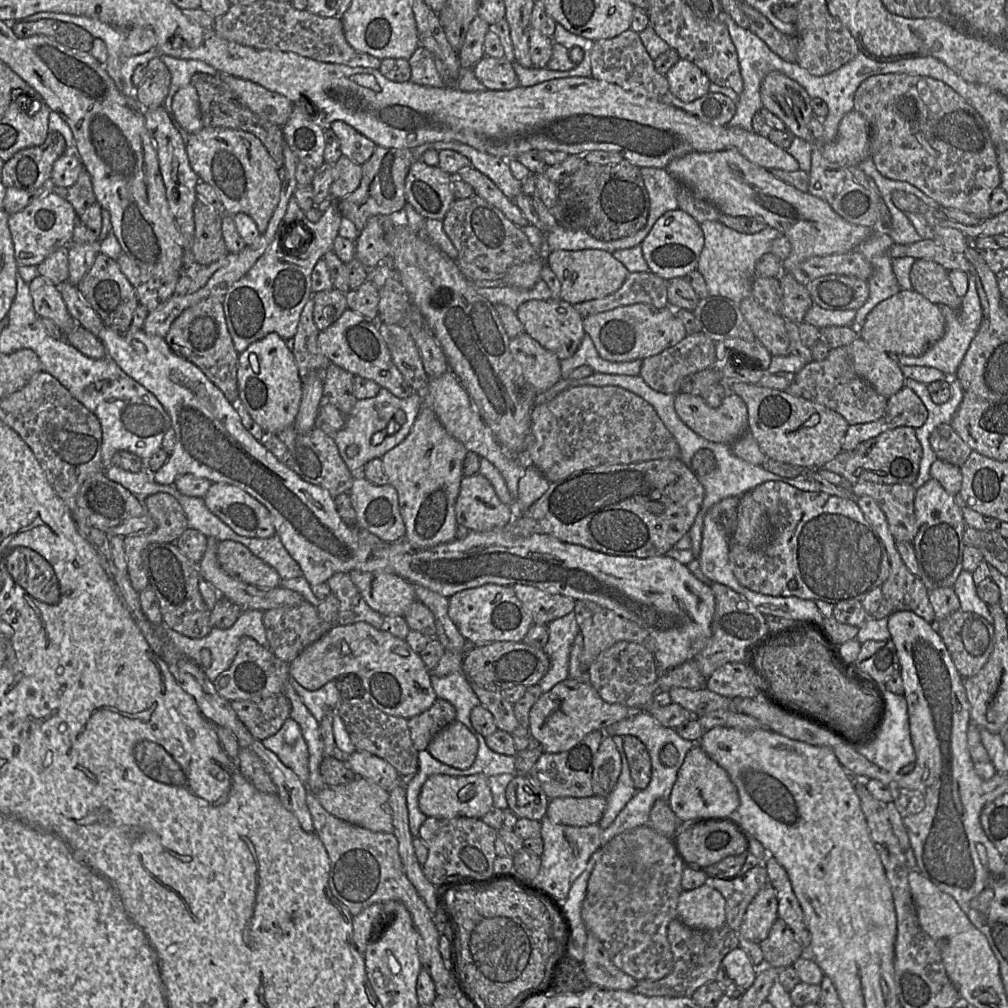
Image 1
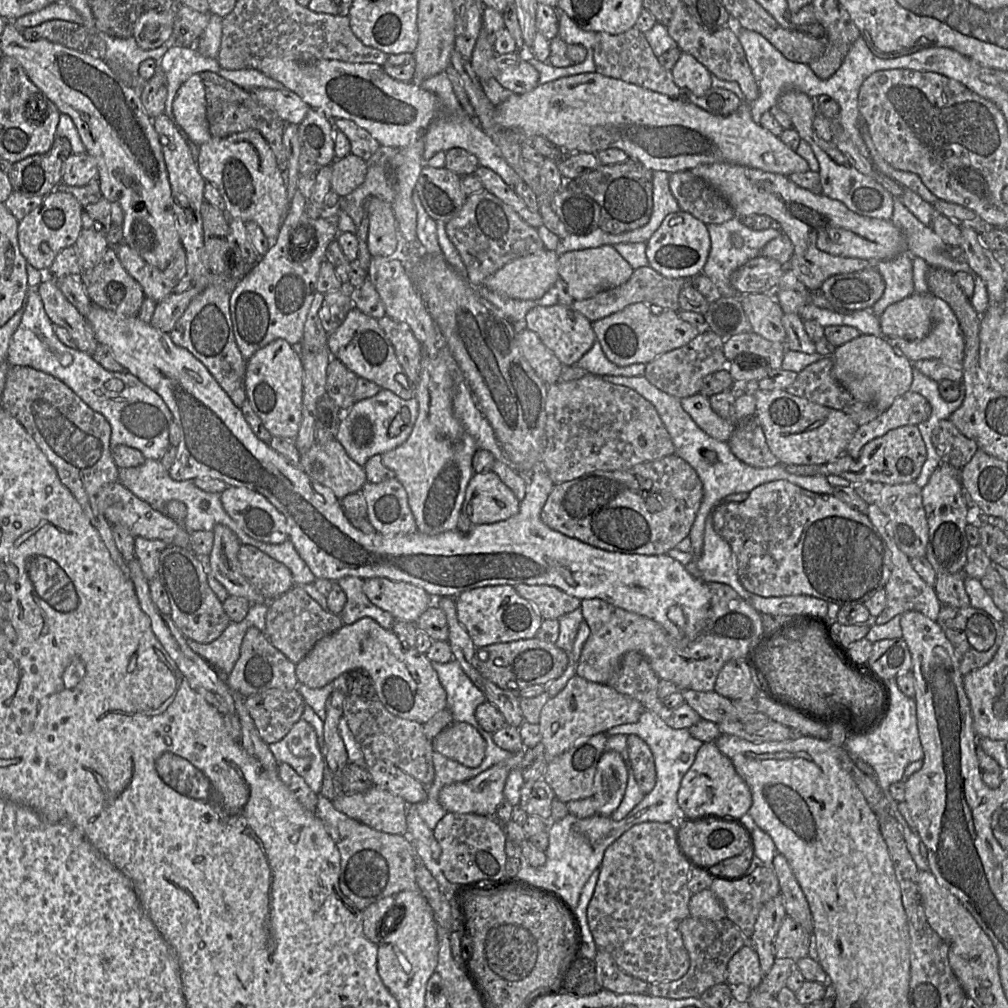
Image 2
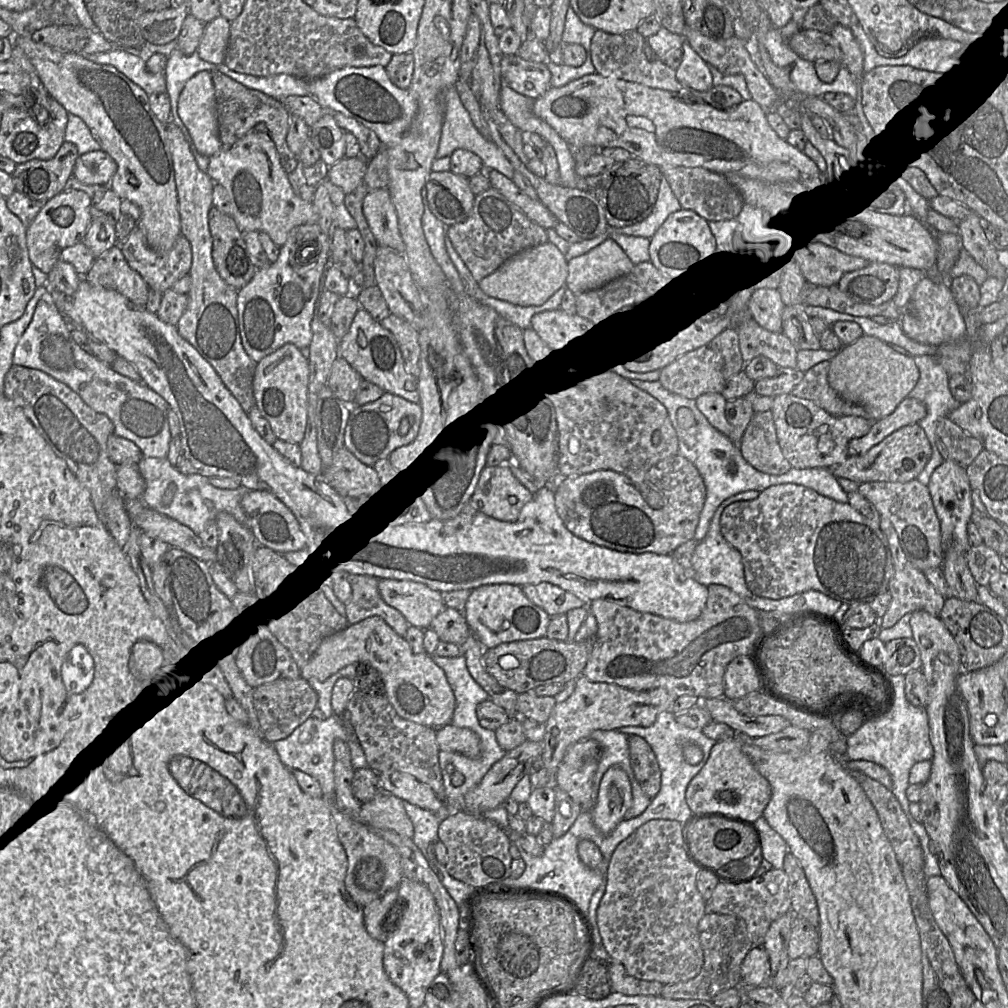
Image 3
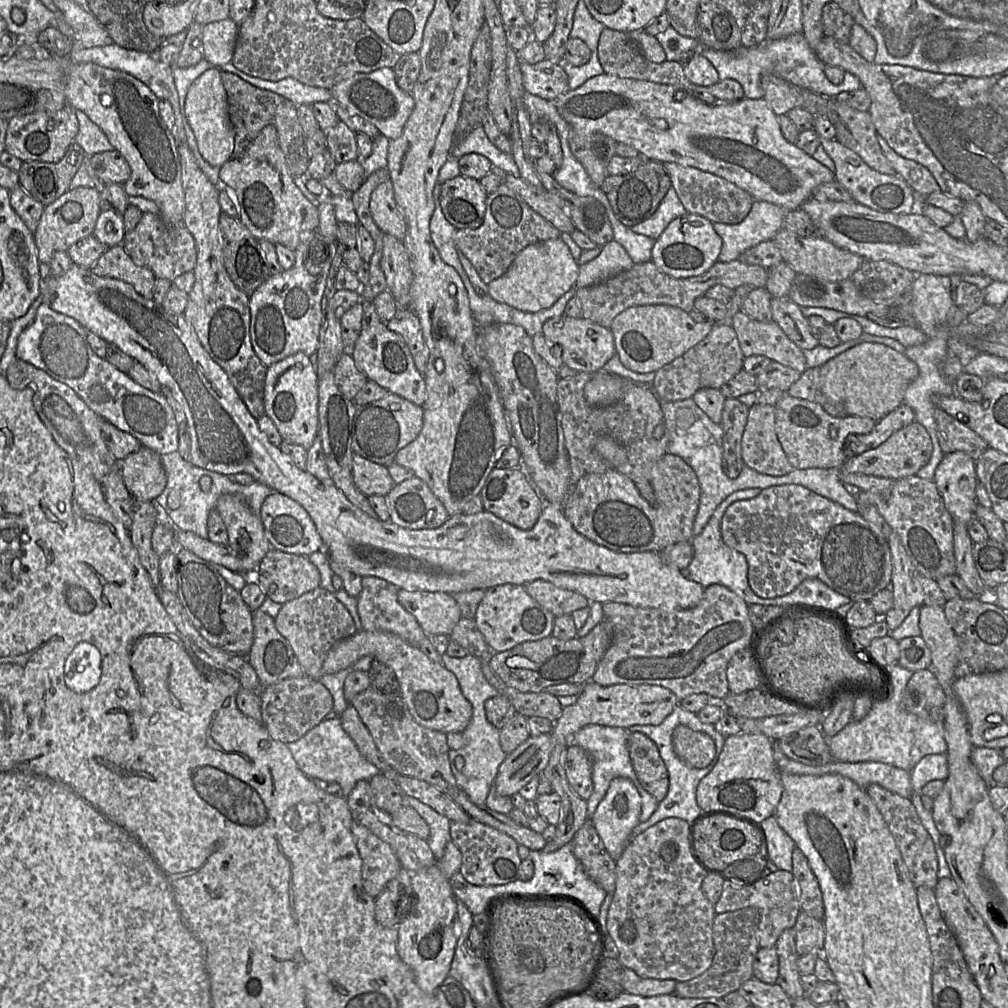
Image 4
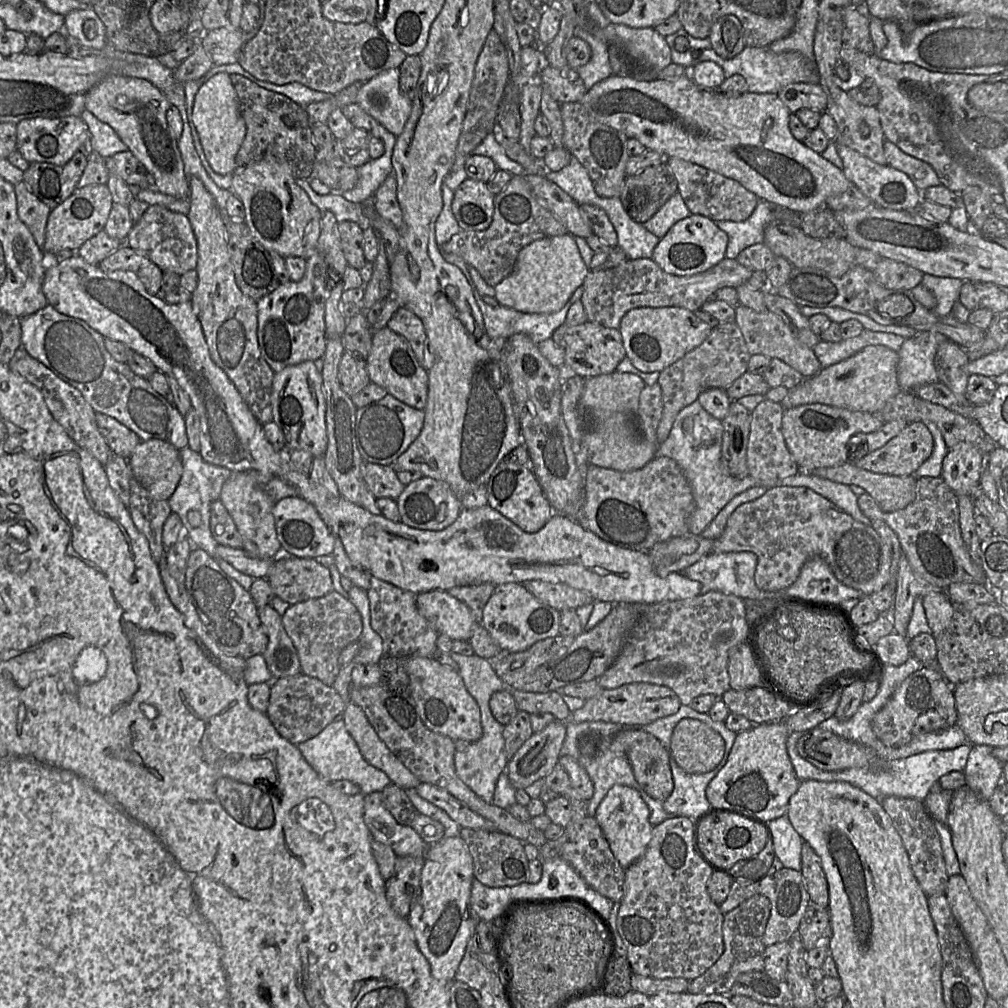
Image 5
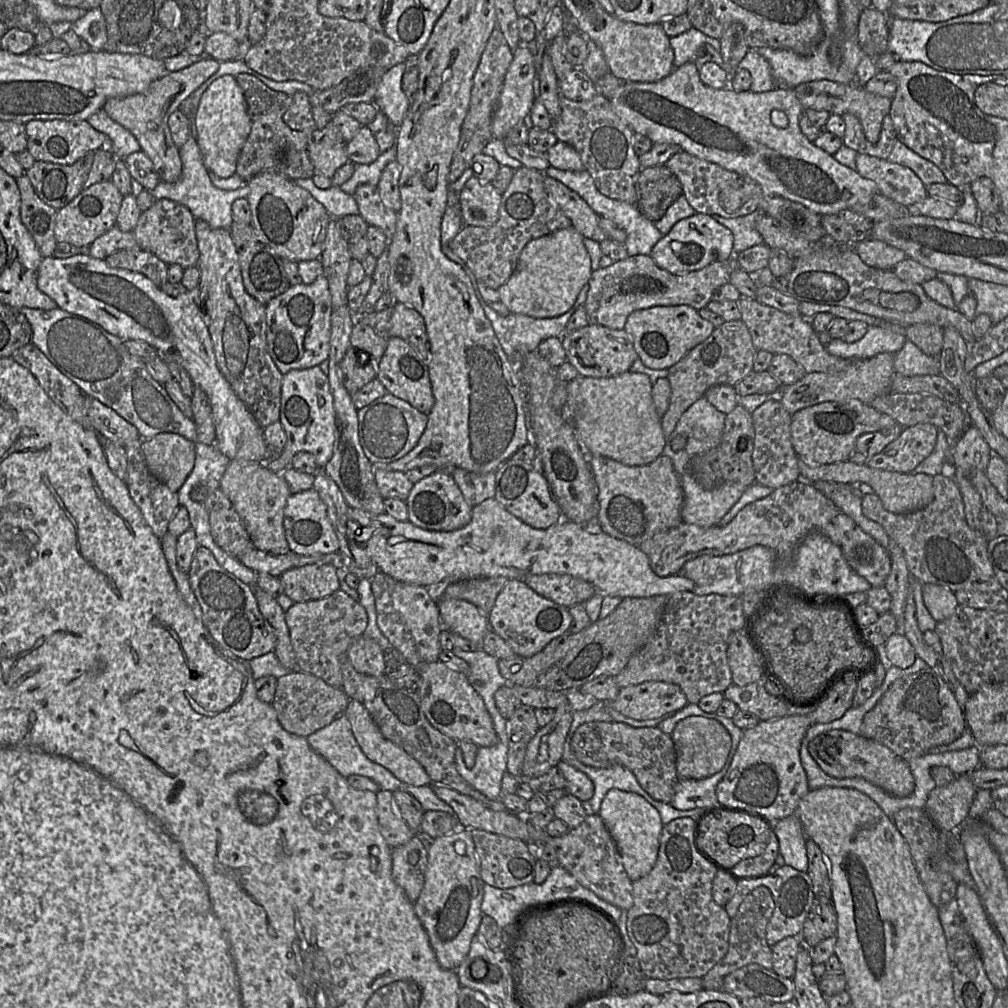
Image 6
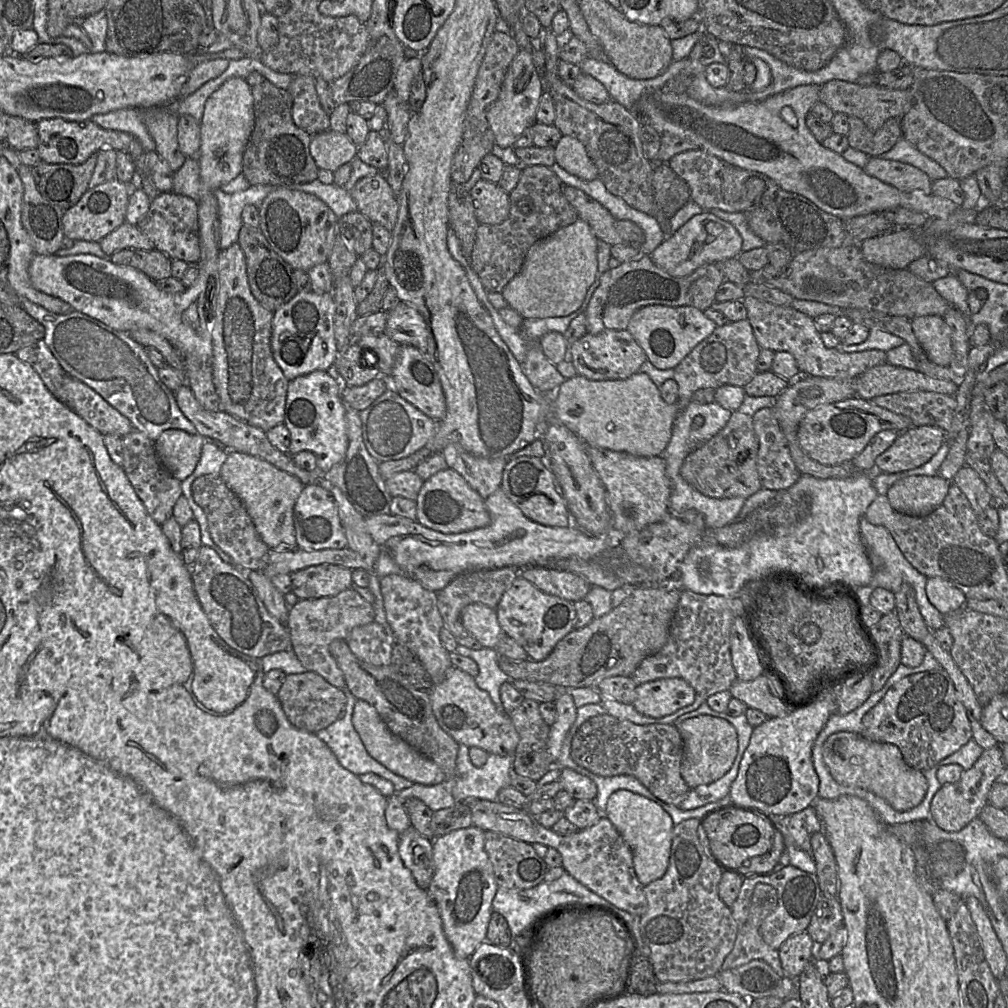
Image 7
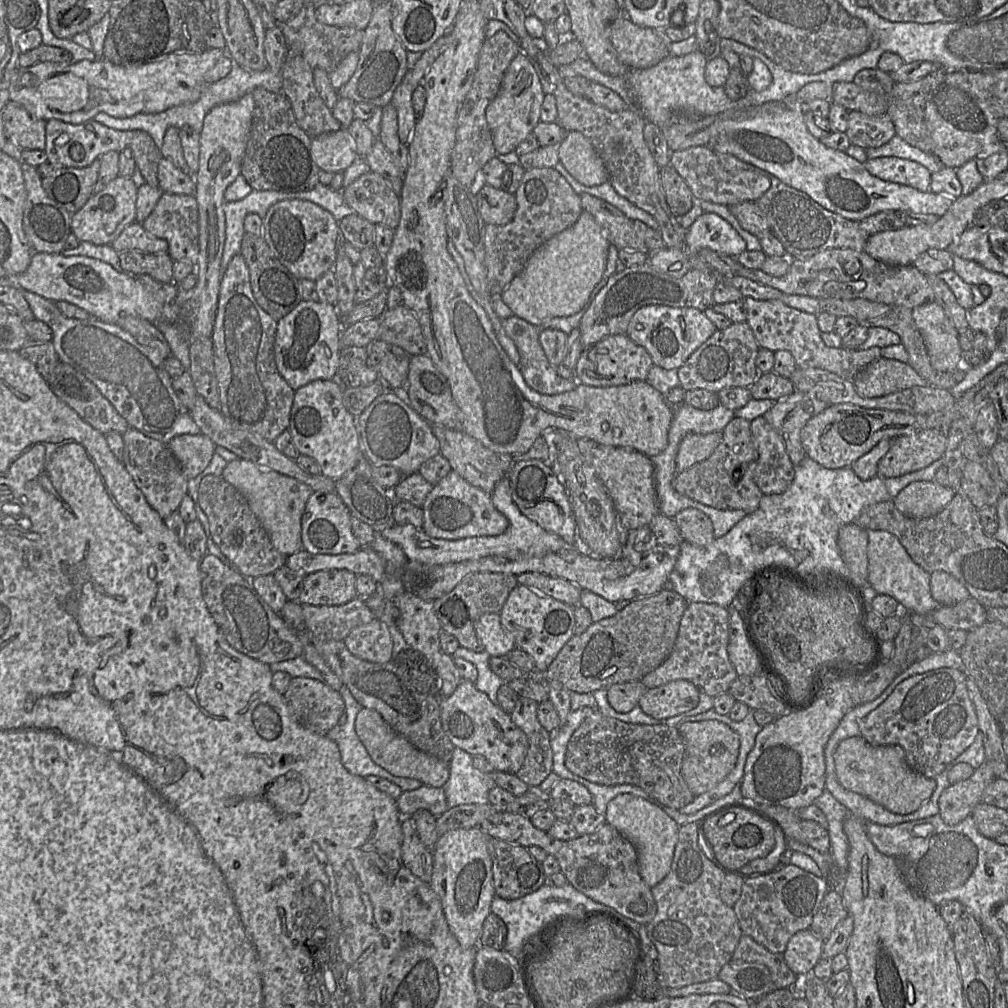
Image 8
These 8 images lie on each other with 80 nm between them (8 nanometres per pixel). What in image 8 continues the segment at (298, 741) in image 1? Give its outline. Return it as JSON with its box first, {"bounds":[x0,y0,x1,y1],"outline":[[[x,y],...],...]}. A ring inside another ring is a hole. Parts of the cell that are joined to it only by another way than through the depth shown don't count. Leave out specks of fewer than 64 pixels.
{"bounds":[326,684,423,791],"outline":[[[345,684],[340,689],[340,693],[345,701],[347,720],[344,723],[339,722],[326,735],[337,743],[344,767],[350,773],[364,778],[369,775],[386,778],[398,785],[402,791],[420,787],[423,783],[419,780],[397,776],[371,758],[355,727],[357,714],[363,706]]]}

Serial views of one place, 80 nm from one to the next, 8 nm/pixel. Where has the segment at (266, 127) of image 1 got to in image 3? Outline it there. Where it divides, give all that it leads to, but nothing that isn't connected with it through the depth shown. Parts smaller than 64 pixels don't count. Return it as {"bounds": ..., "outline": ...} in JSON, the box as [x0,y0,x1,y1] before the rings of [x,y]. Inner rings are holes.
{"bounds":[211,69,299,174],"outline":[[[218,69],[212,71],[211,75],[215,88],[216,116],[222,148],[231,147],[237,140],[252,131],[258,124],[264,123],[269,136],[275,143],[283,169],[287,174],[293,172],[297,168],[299,161],[289,149],[286,142],[291,114],[285,106],[271,96],[245,87]]]}

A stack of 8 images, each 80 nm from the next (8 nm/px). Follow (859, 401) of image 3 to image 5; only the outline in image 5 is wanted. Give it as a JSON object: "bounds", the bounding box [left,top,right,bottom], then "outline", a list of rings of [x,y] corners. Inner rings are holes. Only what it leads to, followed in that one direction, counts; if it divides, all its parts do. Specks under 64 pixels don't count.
{"bounds":[781,346,901,414],"outline":[[[867,346],[855,355],[826,368],[811,378],[805,378],[788,390],[781,402],[785,409],[806,404],[824,404],[832,407],[878,414],[901,390],[897,380],[898,352],[881,346]]]}

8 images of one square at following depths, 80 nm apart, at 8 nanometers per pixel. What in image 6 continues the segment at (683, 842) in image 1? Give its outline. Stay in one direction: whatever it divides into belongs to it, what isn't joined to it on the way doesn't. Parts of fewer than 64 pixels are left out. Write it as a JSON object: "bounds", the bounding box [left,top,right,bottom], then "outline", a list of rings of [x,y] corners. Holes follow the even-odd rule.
{"bounds":[698,811,771,867],"outline":[[[715,811],[707,815],[699,826],[698,843],[714,860],[726,867],[737,865],[744,859],[760,855],[767,847],[771,834],[771,824],[735,812]]]}

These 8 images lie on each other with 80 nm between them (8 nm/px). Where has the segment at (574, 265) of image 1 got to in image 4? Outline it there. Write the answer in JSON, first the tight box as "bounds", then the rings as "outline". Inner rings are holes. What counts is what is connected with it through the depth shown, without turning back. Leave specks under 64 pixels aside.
{"bounds":[575,241,634,289],"outline":[[[610,241],[602,247],[596,258],[580,265],[575,287],[579,289],[603,282],[622,271],[631,269],[634,264],[620,243]]]}

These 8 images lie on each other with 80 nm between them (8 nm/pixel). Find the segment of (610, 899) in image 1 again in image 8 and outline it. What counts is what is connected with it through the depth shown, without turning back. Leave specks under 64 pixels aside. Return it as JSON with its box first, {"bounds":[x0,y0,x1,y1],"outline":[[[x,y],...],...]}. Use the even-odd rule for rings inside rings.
{"bounds":[645,822,743,988],"outline":[[[690,822],[679,826],[671,869],[658,884],[651,887],[656,903],[656,914],[645,925],[647,936],[658,952],[657,974],[665,988],[679,988],[715,979],[723,966],[732,959],[743,932],[733,907],[726,905],[720,898],[719,890],[725,873],[704,851],[699,823]]]}

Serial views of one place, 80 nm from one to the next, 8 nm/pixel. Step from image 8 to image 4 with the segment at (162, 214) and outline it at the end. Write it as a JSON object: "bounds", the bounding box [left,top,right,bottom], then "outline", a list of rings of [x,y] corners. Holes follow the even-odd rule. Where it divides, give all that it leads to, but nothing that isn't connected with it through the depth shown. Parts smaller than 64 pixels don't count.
{"bounds":[122,213,197,281],"outline":[[[144,213],[135,229],[126,233],[122,246],[135,264],[149,268],[157,279],[173,281],[178,276],[193,271],[197,261],[195,240],[183,222],[168,225],[158,213]]]}

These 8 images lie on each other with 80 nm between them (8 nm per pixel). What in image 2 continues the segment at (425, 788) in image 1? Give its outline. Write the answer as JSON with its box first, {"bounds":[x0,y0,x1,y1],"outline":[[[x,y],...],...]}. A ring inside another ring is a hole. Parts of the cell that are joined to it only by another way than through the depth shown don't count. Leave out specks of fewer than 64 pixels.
{"bounds":[438,750,524,816],"outline":[[[524,750],[512,753],[508,759],[493,765],[474,778],[442,787],[438,795],[440,805],[448,813],[494,816],[497,806],[504,800],[506,779],[513,769],[520,766],[523,757]]]}

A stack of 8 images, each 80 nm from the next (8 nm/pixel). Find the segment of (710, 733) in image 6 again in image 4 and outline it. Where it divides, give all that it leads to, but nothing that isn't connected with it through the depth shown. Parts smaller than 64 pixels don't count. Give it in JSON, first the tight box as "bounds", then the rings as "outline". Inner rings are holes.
{"bounds":[672,725,716,768],"outline":[[[678,725],[672,733],[672,745],[678,758],[693,768],[707,767],[716,755],[714,741],[706,734]]]}

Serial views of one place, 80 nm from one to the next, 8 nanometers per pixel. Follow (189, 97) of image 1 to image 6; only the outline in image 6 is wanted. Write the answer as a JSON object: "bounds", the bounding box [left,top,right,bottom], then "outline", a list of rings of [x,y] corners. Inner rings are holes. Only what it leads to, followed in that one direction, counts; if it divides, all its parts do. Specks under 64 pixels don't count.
{"bounds":[195,75,251,178],"outline":[[[224,75],[209,85],[199,101],[195,124],[197,144],[206,169],[221,178],[236,174],[238,157],[251,131],[246,100],[236,77]]]}

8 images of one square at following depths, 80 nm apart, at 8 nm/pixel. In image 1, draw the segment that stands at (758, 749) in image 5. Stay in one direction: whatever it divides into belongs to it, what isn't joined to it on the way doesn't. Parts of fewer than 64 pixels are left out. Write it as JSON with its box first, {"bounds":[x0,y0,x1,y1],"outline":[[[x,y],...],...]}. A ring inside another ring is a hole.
{"bounds":[668,744,740,822],"outline":[[[698,744],[687,753],[668,802],[680,822],[701,816],[733,816],[740,804],[737,788],[727,771]]]}

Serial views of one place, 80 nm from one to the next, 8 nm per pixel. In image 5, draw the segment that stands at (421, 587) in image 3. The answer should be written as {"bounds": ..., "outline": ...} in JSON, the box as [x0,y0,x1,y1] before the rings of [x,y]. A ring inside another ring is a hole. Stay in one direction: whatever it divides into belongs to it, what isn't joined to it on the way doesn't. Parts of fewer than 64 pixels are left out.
{"bounds":[417,591,476,640],"outline":[[[447,591],[418,593],[417,608],[439,634],[445,634],[452,640],[470,639],[476,620],[469,607]]]}

